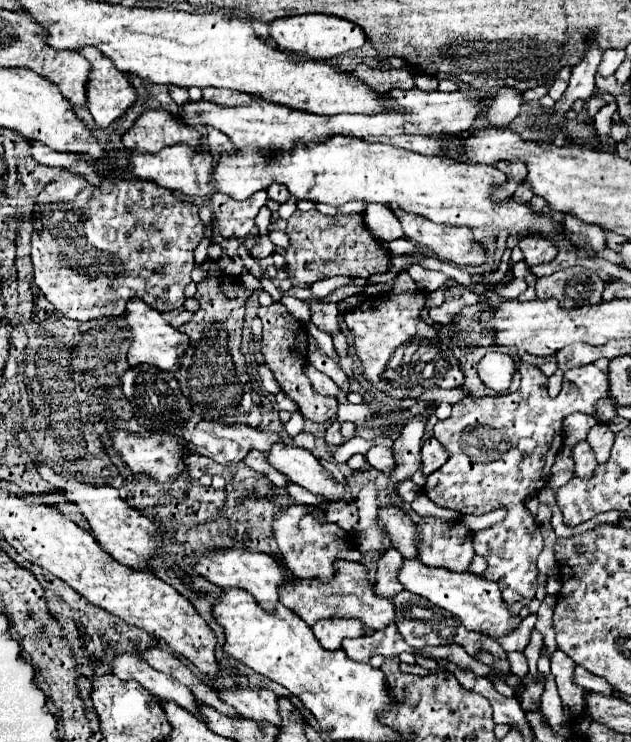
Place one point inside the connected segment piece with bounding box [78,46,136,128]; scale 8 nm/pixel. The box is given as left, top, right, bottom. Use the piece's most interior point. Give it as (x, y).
(109, 94)

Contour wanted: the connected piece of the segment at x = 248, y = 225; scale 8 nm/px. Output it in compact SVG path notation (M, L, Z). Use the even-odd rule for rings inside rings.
M214 192L210 198L210 208L214 210L214 224L224 238L246 238L254 228L254 218L258 210L266 204L266 192L250 196L250 200L238 202L230 196Z

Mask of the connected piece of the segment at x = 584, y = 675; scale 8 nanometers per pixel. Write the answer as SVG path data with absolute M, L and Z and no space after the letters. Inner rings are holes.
M576 666L574 668L574 682L578 684L578 686L582 686L582 688L586 688L586 690L590 690L590 692L598 692L598 694L612 694L612 688L610 688L610 684L606 684L606 680L602 680L602 678L598 678L598 676L594 676L594 674L590 674L586 668L582 668L582 666Z

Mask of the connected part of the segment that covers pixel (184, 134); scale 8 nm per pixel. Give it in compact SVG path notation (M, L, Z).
M144 110L122 134L124 148L142 154L156 154L162 148L180 142L198 148L202 144L202 136L186 124L174 124L174 116L166 110Z

